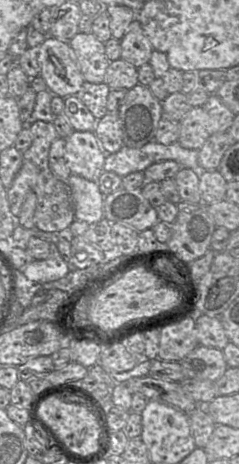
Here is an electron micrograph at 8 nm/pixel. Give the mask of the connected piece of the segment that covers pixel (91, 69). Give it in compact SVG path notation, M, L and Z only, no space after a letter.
M77 33L69 45L73 50L85 82L99 84L105 81L110 60L105 53L105 43L93 33Z

